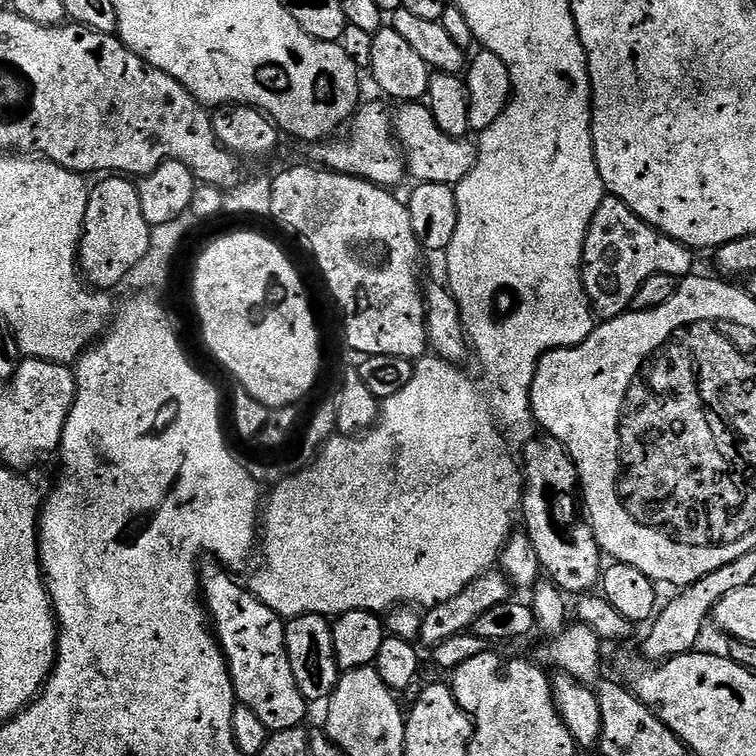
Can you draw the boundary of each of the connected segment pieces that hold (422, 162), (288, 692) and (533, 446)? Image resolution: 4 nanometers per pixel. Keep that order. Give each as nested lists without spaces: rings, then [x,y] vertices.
[[[404,102],[394,112],[394,131],[396,139],[404,153],[407,171],[413,181],[421,184],[438,182],[439,184],[460,184],[466,174],[470,174],[476,165],[475,143],[467,144],[464,138],[446,134],[434,118],[432,109],[424,102]]]
[[[204,562],[199,569],[204,606],[214,635],[228,660],[237,701],[254,710],[269,733],[301,727],[310,704],[298,690],[298,682],[294,682],[294,670],[290,670],[284,633],[285,617],[270,610],[270,606],[263,604],[245,585],[243,588],[232,577],[235,575],[219,563]]]
[[[543,439],[530,441],[524,448],[524,460],[522,456],[522,475],[526,481],[522,524],[524,520],[523,527],[547,579],[565,594],[588,594],[602,580],[600,545],[596,542],[591,524],[578,507],[578,481],[572,459],[557,440]]]

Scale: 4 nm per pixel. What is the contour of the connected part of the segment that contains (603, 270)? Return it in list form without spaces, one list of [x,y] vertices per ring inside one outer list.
[[[605,195],[598,210],[594,210],[584,243],[582,278],[593,313],[600,318],[611,318],[629,311],[634,294],[638,294],[638,286],[642,286],[646,278],[654,278],[654,274],[677,278],[693,275],[692,256],[693,249],[651,228],[626,206],[626,202],[617,196]]]

